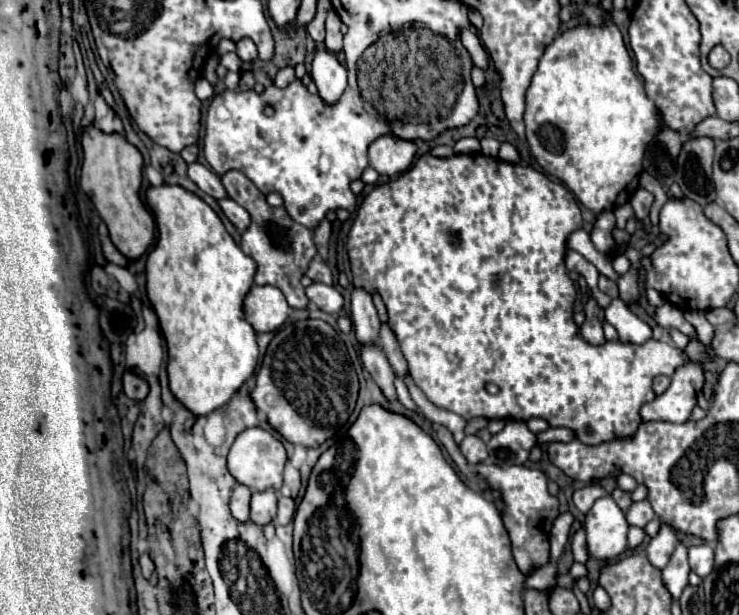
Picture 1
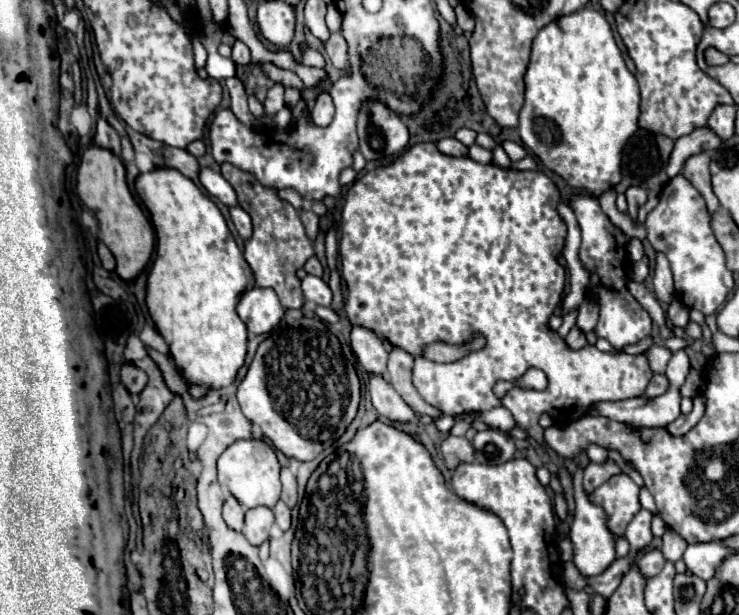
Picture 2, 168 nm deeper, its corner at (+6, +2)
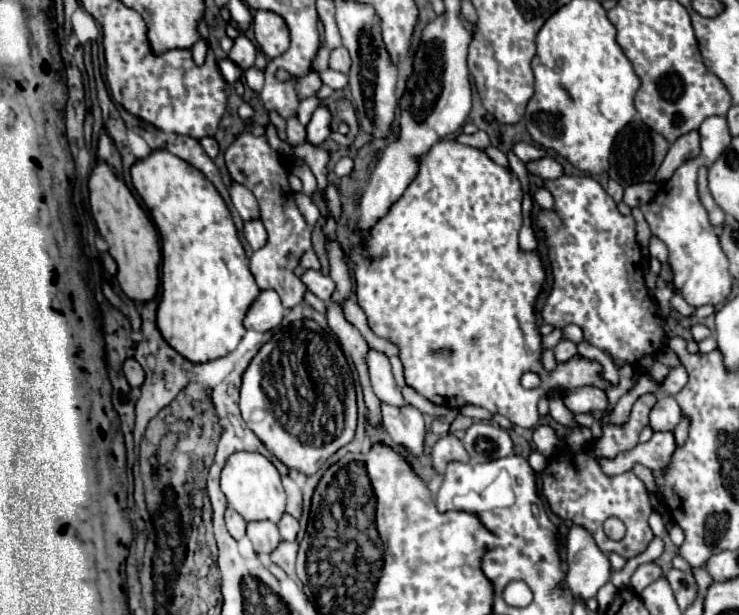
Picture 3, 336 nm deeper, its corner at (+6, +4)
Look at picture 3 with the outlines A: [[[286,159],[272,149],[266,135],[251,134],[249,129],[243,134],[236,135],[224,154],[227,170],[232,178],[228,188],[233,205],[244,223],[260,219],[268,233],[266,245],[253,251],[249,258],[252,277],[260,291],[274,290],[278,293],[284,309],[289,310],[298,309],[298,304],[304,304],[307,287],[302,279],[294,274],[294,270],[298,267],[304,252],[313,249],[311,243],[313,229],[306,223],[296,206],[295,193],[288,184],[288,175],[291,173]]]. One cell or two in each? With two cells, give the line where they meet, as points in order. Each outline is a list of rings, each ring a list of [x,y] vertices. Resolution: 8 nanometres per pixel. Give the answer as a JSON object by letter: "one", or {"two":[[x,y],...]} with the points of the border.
{"A":{"two":[[232,181],[244,185],[255,197],[260,218]]}}

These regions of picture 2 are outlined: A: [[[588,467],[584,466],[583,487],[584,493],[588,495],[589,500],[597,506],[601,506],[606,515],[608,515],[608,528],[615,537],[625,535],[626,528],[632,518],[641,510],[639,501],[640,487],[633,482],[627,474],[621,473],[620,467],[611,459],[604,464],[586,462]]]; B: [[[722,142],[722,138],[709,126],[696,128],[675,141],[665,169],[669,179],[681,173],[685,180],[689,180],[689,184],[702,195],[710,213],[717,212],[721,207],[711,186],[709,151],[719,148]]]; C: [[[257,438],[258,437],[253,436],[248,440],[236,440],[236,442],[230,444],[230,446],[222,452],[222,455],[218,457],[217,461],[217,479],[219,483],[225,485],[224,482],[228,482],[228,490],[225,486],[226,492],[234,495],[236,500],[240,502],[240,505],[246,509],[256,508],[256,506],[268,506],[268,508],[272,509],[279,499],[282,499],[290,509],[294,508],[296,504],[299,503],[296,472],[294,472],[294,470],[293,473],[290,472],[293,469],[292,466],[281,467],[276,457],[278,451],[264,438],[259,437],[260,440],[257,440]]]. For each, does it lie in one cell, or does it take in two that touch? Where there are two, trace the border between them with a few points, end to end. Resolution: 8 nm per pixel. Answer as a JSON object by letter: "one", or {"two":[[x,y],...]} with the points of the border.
{"A":{"two":[[620,473],[612,475],[588,495]]},"B":{"two":[[708,151],[703,150],[692,154],[683,163],[680,168],[681,172]]},"C":{"two":[[281,467],[278,475],[281,498]]}}

